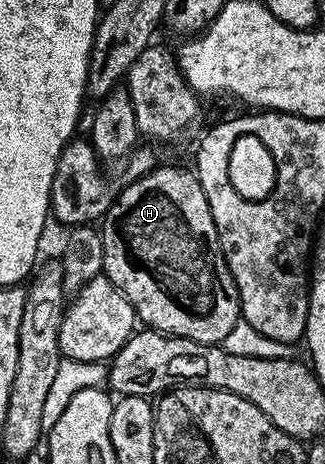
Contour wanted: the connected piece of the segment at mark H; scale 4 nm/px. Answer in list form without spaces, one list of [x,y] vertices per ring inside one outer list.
[[[162,165],[134,178],[130,182],[132,185],[125,186],[120,193],[118,190],[111,206],[103,214],[102,276],[108,277],[113,287],[125,295],[127,302],[135,308],[136,318],[146,328],[166,333],[168,337],[184,337],[202,345],[217,345],[241,320],[237,283],[225,263],[217,223],[213,223],[213,211],[209,211],[209,199],[205,199],[201,183],[190,168],[174,169],[171,165]]]

